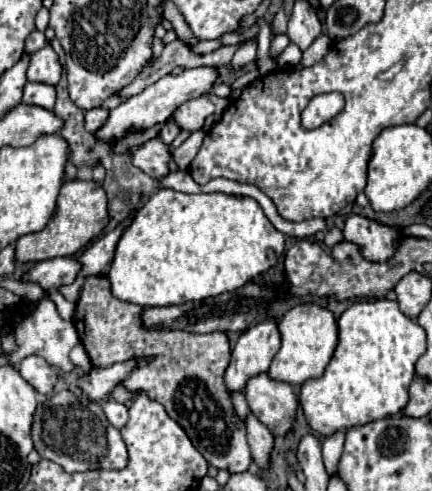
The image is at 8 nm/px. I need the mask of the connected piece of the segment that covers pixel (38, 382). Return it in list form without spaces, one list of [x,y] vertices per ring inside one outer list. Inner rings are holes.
[[[40,356],[24,358],[18,366],[18,372],[40,394],[50,394],[56,384],[56,374],[52,366],[46,364],[46,360],[42,360]]]

